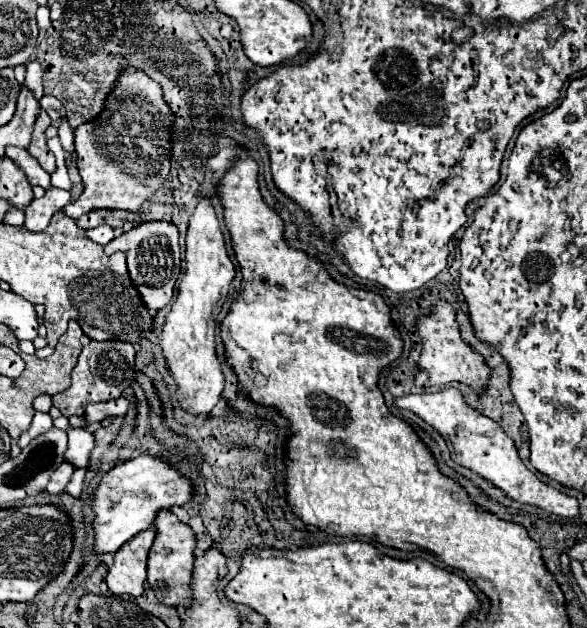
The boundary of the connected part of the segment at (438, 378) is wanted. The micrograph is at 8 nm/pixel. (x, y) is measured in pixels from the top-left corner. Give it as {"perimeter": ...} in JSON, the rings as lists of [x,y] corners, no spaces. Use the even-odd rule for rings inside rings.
{"perimeter":[[[437,300],[437,304],[431,308],[431,314],[423,314],[417,320],[417,330],[421,336],[421,356],[417,368],[429,374],[425,386],[443,386],[447,382],[461,382],[471,386],[477,394],[481,394],[487,388],[491,368],[485,364],[485,358],[461,338],[459,324],[455,320],[455,308],[449,302]]]}

